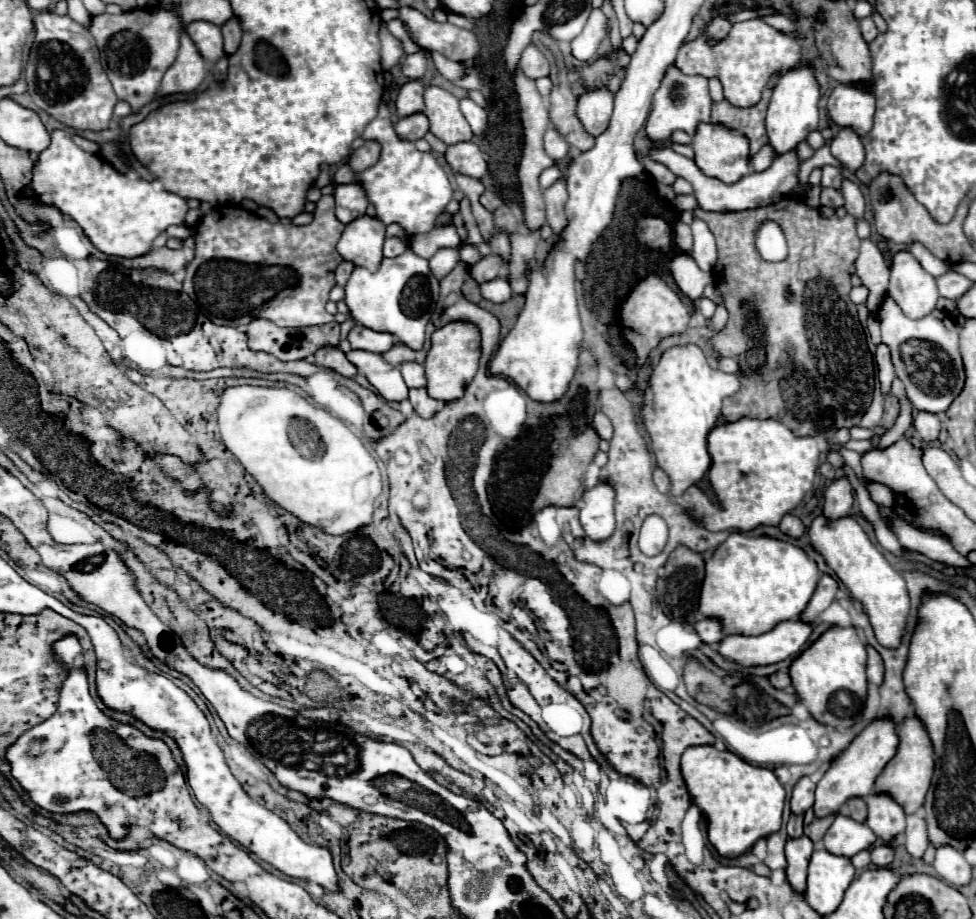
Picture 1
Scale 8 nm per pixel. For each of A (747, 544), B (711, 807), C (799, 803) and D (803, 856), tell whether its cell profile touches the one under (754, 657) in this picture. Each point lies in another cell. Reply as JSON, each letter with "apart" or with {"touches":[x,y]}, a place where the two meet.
{"A":{"touches":[762,632]},"B":"apart","C":"apart","D":"apart"}

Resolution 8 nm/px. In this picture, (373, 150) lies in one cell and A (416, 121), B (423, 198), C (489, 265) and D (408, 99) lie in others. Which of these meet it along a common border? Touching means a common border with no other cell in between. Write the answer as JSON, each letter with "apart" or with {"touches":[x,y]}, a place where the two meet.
{"A":"apart","B":{"touches":[379,155]},"C":"apart","D":"apart"}

